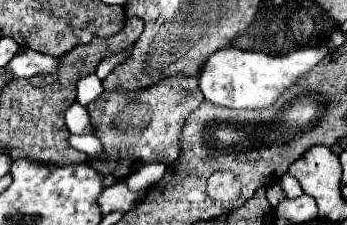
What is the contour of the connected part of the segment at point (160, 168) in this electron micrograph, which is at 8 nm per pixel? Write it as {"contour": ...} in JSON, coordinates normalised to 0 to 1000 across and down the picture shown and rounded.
{"contour":[[[429,720],[429,729],[412,729],[395,764],[383,764],[372,791],[366,791],[366,827],[372,844],[412,844],[412,836],[429,836],[435,818],[447,818],[476,764],[476,729],[470,720]]]}

